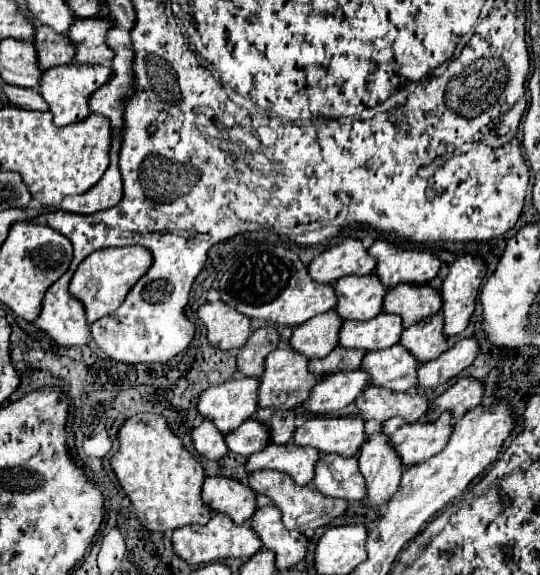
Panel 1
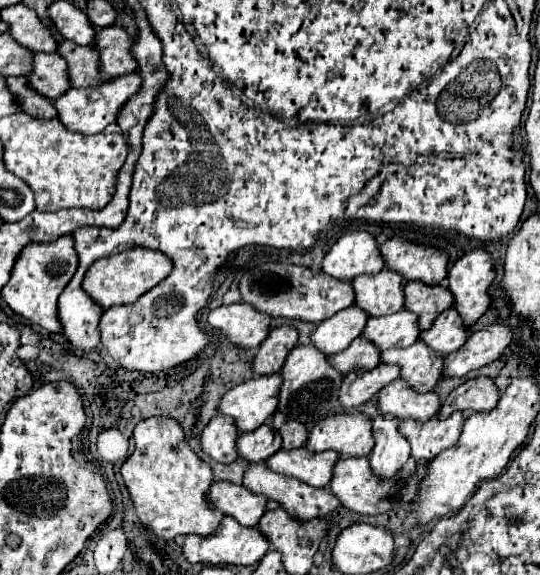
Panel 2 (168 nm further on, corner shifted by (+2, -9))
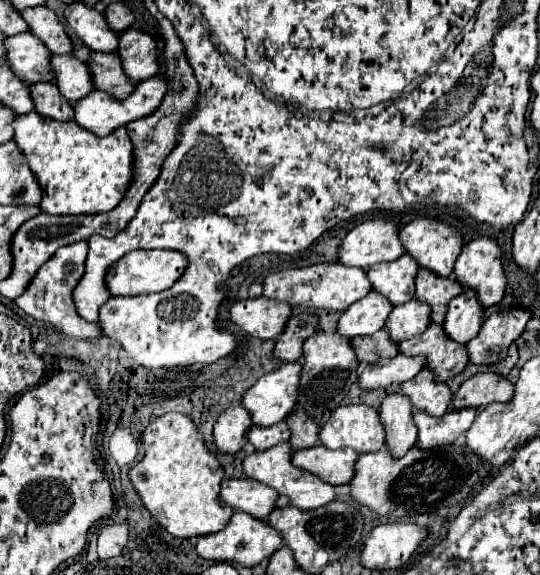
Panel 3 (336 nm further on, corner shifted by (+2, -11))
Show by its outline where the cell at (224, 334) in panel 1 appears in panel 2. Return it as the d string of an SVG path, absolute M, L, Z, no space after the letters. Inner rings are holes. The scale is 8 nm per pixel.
M234 303L212 309L208 323L212 329L218 329L234 347L256 351L264 341L264 335L270 331L272 317L256 313L250 305Z

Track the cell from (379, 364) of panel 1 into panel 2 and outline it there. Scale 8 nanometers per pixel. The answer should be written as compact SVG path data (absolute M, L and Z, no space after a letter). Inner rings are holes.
M422 341L406 349L388 349L380 355L380 363L398 365L400 379L416 393L428 393L442 375L442 357L432 353Z

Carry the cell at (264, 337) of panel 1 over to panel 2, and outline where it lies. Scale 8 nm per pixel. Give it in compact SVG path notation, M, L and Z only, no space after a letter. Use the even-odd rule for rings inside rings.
M288 323L270 329L268 337L260 343L260 347L252 359L254 375L278 373L280 365L284 363L284 357L288 355L290 349L294 349L296 339L298 339L298 333Z

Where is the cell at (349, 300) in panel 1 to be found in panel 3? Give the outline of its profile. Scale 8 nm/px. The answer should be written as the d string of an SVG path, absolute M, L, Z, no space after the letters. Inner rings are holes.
M404 253L400 259L390 263L376 263L368 269L374 291L382 293L392 305L402 305L414 297L414 277L418 273L416 259Z

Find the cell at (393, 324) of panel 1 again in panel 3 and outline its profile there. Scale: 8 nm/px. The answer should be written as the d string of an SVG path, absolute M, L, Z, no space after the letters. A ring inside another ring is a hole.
M412 299L400 307L394 307L386 321L386 329L390 337L400 343L404 339L420 335L430 325L430 321L430 305Z

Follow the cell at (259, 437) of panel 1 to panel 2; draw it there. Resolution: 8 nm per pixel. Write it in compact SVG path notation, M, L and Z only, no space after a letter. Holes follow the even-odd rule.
M264 423L250 433L238 435L236 449L238 449L238 457L250 463L260 463L280 449L280 435L278 433L274 435L272 425ZM274 437L276 437L276 443L274 443Z

